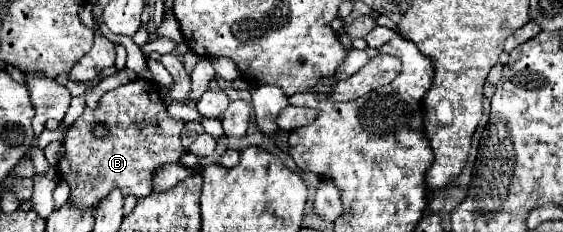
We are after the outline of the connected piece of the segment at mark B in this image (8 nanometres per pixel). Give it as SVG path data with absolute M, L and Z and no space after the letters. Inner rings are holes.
M133 80L103 94L99 106L95 110L85 108L63 140L65 154L59 160L57 170L61 180L71 188L69 202L79 210L95 210L115 188L119 188L123 196L133 194L143 198L151 194L157 168L171 162L179 164L185 154L179 138L183 124L183 120L175 120L167 114L155 82ZM97 126L107 128L103 138L95 138L93 130Z

